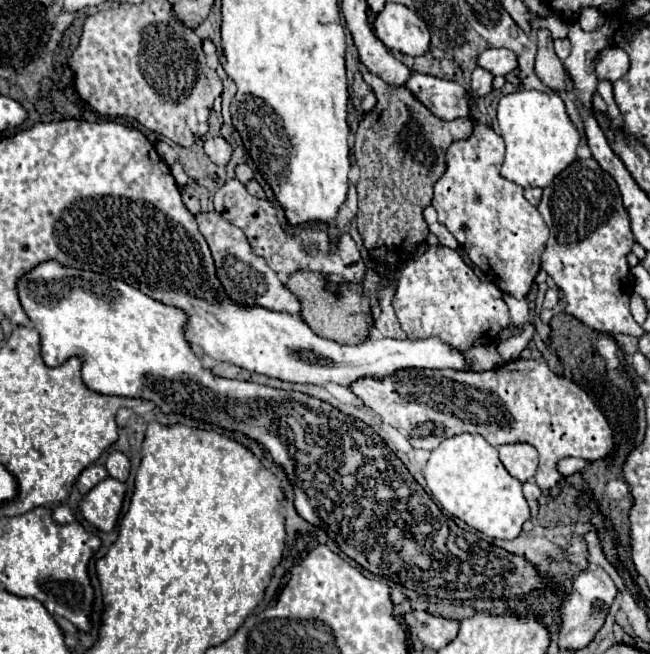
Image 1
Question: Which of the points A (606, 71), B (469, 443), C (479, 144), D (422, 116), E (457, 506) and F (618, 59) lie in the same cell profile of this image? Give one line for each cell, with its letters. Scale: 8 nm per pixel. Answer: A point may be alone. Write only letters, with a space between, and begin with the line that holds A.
A F
B E
C
D

